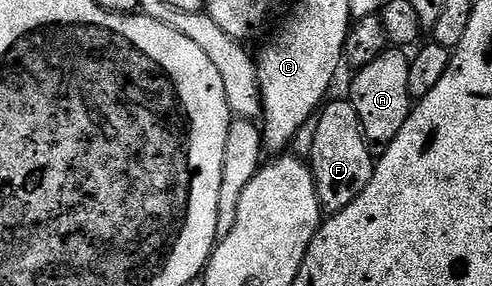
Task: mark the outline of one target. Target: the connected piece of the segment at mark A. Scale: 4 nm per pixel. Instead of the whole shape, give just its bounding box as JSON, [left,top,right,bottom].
[347,50,411,146]

